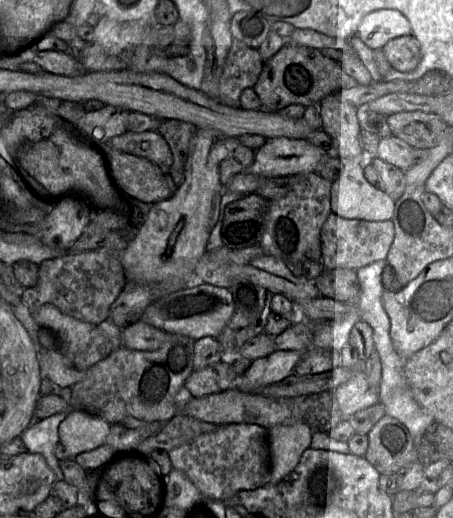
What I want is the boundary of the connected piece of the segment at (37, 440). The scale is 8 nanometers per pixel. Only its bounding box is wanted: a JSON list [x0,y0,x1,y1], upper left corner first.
[20,412,68,480]

